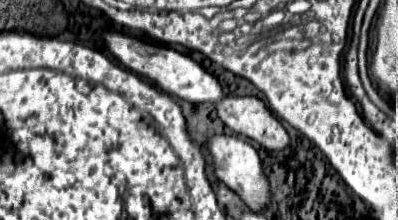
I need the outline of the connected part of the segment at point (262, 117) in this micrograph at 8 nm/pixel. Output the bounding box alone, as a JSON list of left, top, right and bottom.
[217,97,289,151]

